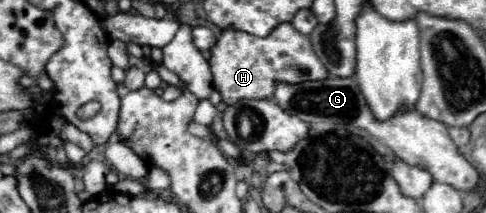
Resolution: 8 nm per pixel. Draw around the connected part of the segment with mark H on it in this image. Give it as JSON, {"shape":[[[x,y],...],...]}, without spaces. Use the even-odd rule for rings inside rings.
{"shape":[[[289,22],[279,24],[267,38],[239,30],[223,30],[217,44],[211,48],[209,66],[213,72],[213,86],[219,90],[225,104],[235,104],[245,98],[269,98],[275,80],[299,84],[327,78],[327,68],[315,56],[309,38],[299,34]]]}

